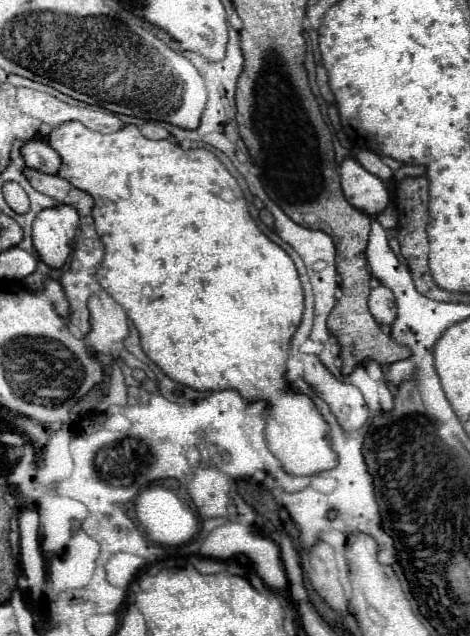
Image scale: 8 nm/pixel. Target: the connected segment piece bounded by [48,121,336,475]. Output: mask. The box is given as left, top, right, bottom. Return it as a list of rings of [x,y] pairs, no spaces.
[[[70,121],[70,123],[62,123],[58,127],[54,127],[48,135],[50,147],[60,155],[62,165],[58,169],[58,177],[66,179],[72,187],[88,193],[94,199],[94,209],[92,209],[92,217],[96,223],[96,233],[100,235],[102,243],[104,243],[104,261],[98,267],[98,283],[102,285],[102,289],[112,295],[126,311],[130,325],[132,325],[138,335],[138,347],[144,349],[144,353],[176,383],[188,385],[192,389],[198,391],[220,391],[220,389],[236,389],[240,395],[244,395],[244,399],[248,401],[268,401],[268,409],[270,409],[270,417],[268,417],[268,425],[266,425],[266,439],[268,439],[268,447],[270,451],[280,459],[284,471],[292,473],[292,475],[312,475],[324,469],[332,469],[336,465],[336,455],[332,453],[326,433],[328,433],[328,425],[324,423],[324,419],[320,417],[320,413],[316,411],[314,403],[306,397],[306,395],[296,395],[296,397],[286,397],[288,393],[288,383],[284,379],[284,371],[286,371],[286,361],[288,361],[288,349],[290,349],[290,339],[296,333],[300,321],[302,321],[302,311],[304,311],[304,297],[302,297],[302,285],[294,267],[294,261],[286,255],[286,251],[282,247],[278,247],[276,243],[272,243],[260,229],[258,225],[252,221],[250,213],[248,213],[248,205],[244,199],[244,193],[240,191],[236,179],[228,173],[228,169],[216,159],[214,153],[210,153],[208,149],[182,149],[180,145],[174,145],[168,139],[162,141],[152,141],[146,139],[138,127],[134,125],[124,125],[124,129],[110,133],[110,135],[102,135],[98,131],[92,131],[88,127],[84,127],[82,123]]]

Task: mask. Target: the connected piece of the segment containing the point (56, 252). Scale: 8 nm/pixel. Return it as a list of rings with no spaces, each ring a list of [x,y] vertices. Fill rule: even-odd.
[[[60,205],[40,211],[32,227],[32,243],[38,259],[52,269],[60,269],[72,251],[76,229],[78,213],[72,207]]]

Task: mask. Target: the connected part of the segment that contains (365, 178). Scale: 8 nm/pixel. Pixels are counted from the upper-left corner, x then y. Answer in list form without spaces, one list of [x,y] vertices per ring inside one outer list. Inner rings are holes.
[[[346,157],[340,165],[340,183],[348,203],[368,217],[378,217],[378,213],[386,209],[388,191],[384,183],[362,169],[356,159]]]

